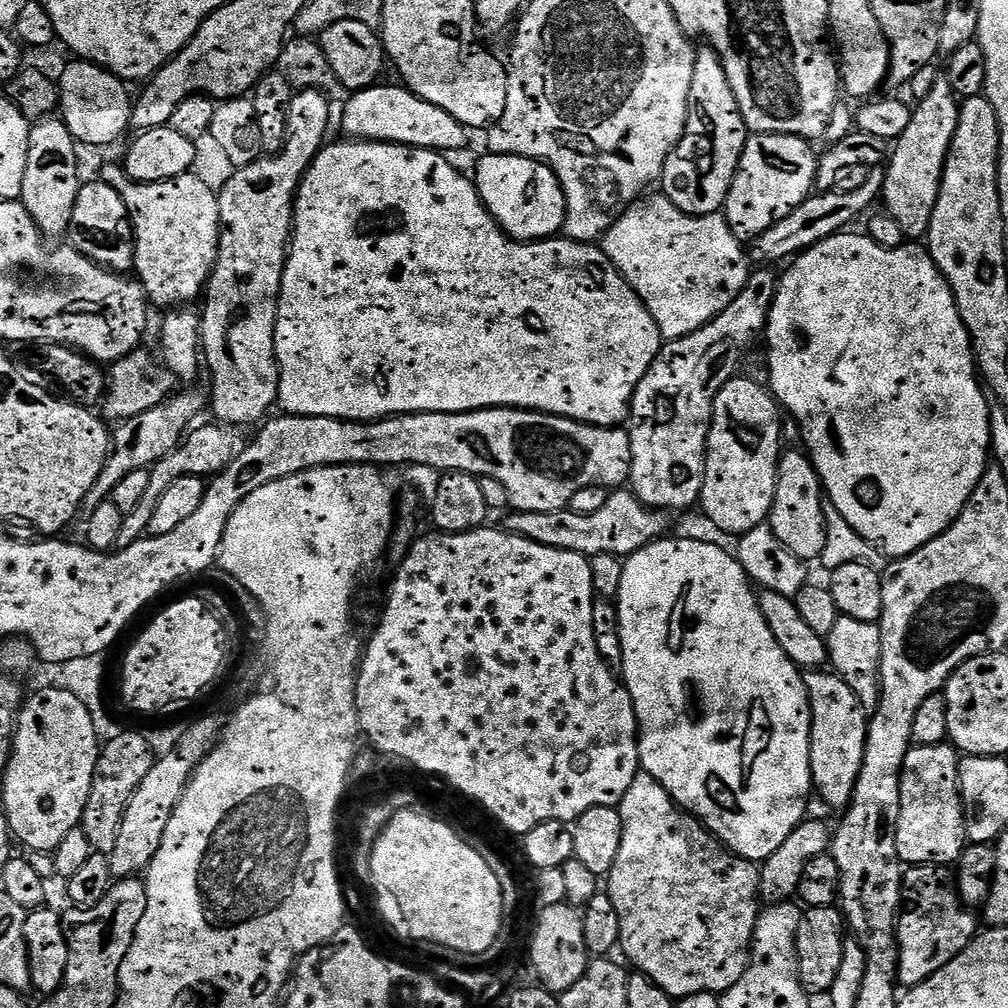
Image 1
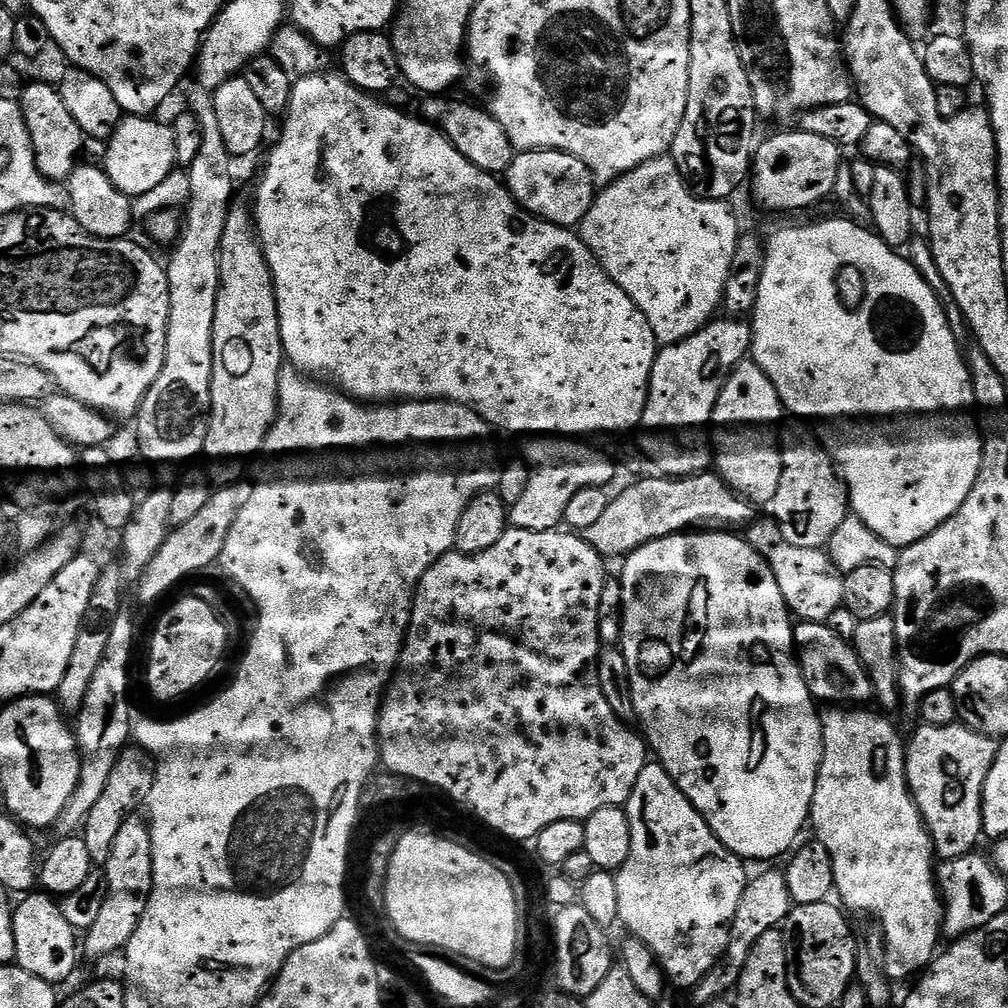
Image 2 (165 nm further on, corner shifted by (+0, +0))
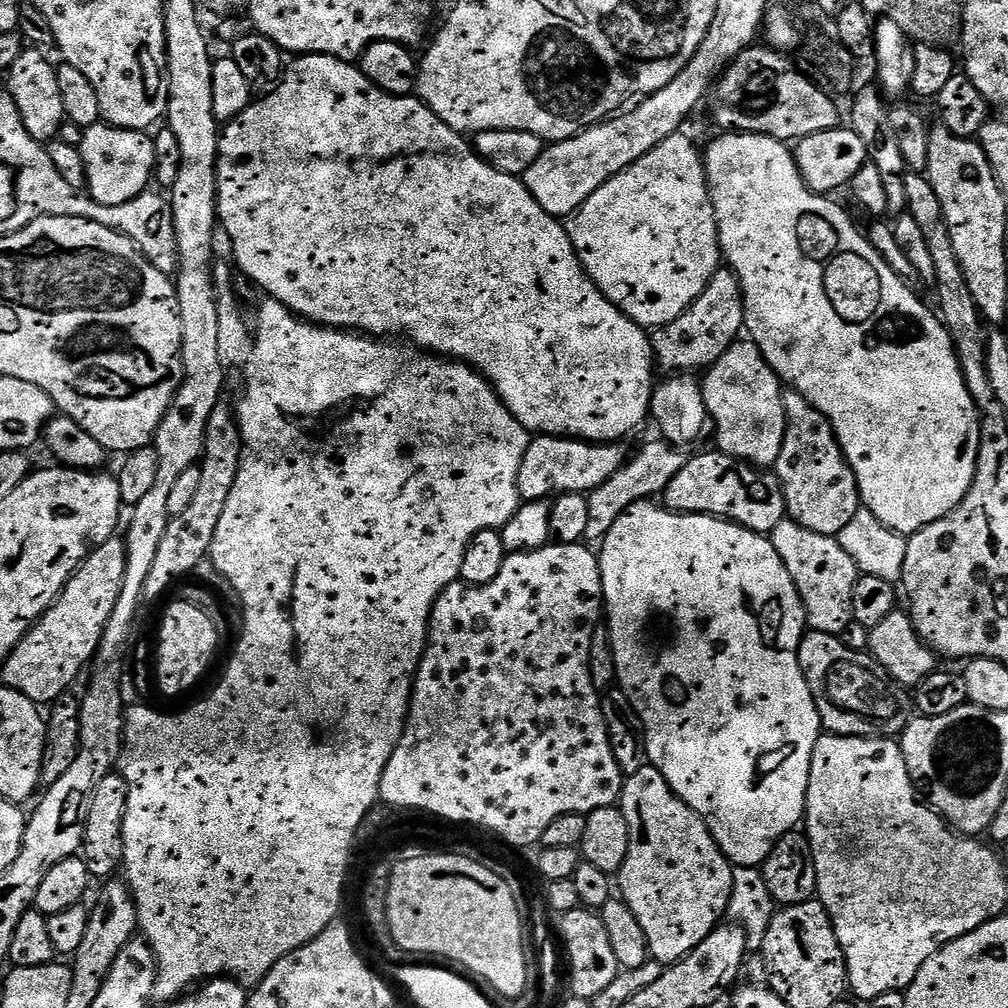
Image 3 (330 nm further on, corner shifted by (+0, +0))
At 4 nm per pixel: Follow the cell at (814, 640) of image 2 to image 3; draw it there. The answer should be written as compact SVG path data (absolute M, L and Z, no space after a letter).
M805 631L800 643L800 669L810 686L810 694L816 703L820 723L833 736L883 736L899 737L910 719L910 696L893 680L887 670L868 652L850 650L839 636Z

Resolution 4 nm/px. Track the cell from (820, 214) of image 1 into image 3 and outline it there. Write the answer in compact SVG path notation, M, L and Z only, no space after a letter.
M721 266L710 278L706 290L674 322L655 329L651 337L652 355L655 363L660 364L668 374L696 374L707 370L716 363L731 344L737 343L745 331L744 295L740 280L731 268Z

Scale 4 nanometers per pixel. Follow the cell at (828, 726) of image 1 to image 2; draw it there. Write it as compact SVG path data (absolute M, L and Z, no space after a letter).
M836 706L823 713L820 725L824 735L824 753L820 763L820 773L816 779L814 798L812 799L810 828L816 831L816 836L814 836L815 843L826 846L826 854L830 854L832 887L835 895L837 897L840 895L841 901L839 900L839 903L849 913L857 912L860 916L869 916L870 919L876 920L877 926L880 927L880 932L884 935L884 960L882 959L884 975L888 977L889 981L897 982L896 980L904 980L907 976L913 975L912 977L915 977L917 974L923 973L937 955L938 947L936 948L936 943L942 940L944 901L936 883L934 863L932 864L932 860L934 861L932 836L927 828L924 827L924 820L920 817L918 806L914 802L911 792L908 791L908 779L904 773L905 741L903 739L900 741L900 736L896 733L895 726L886 717L875 716L872 712L864 711L868 710L849 710L844 706Z

